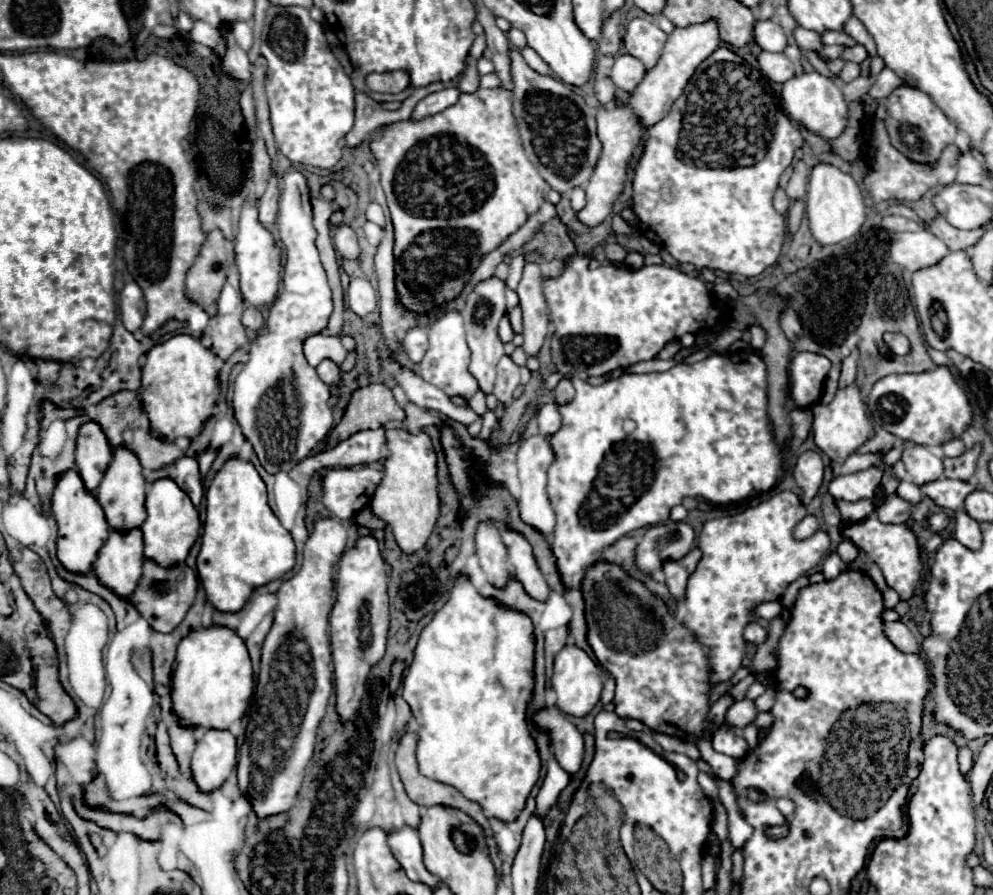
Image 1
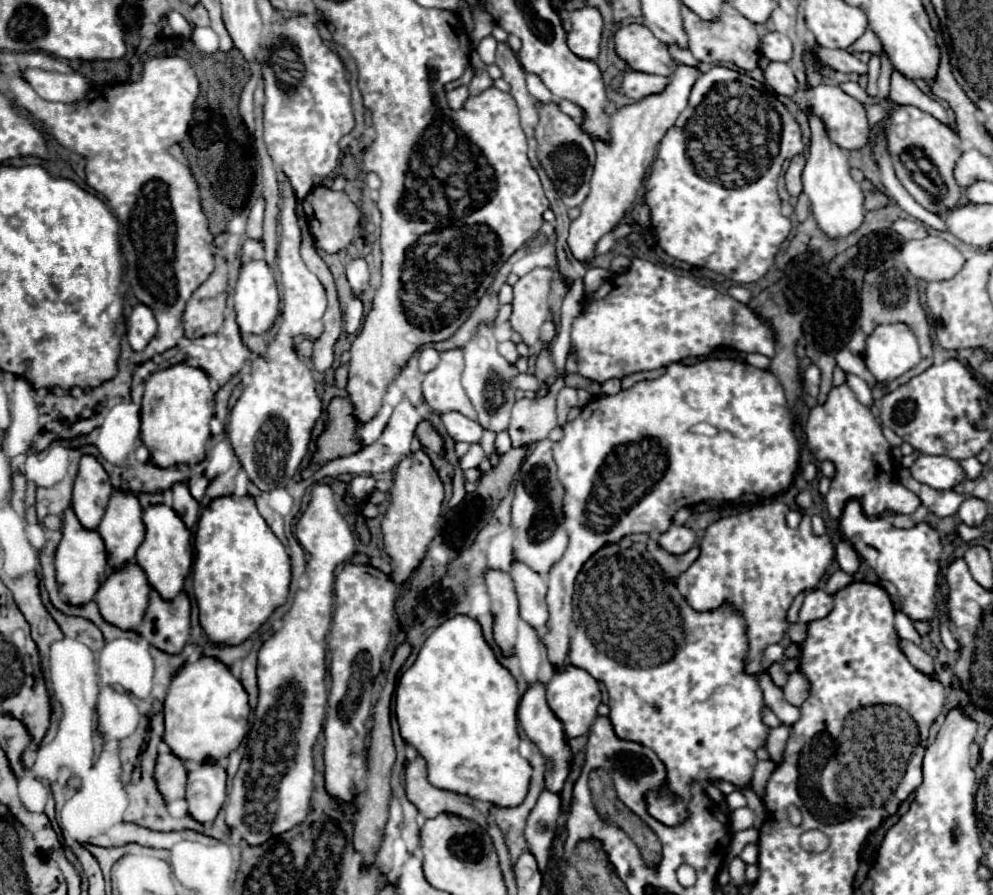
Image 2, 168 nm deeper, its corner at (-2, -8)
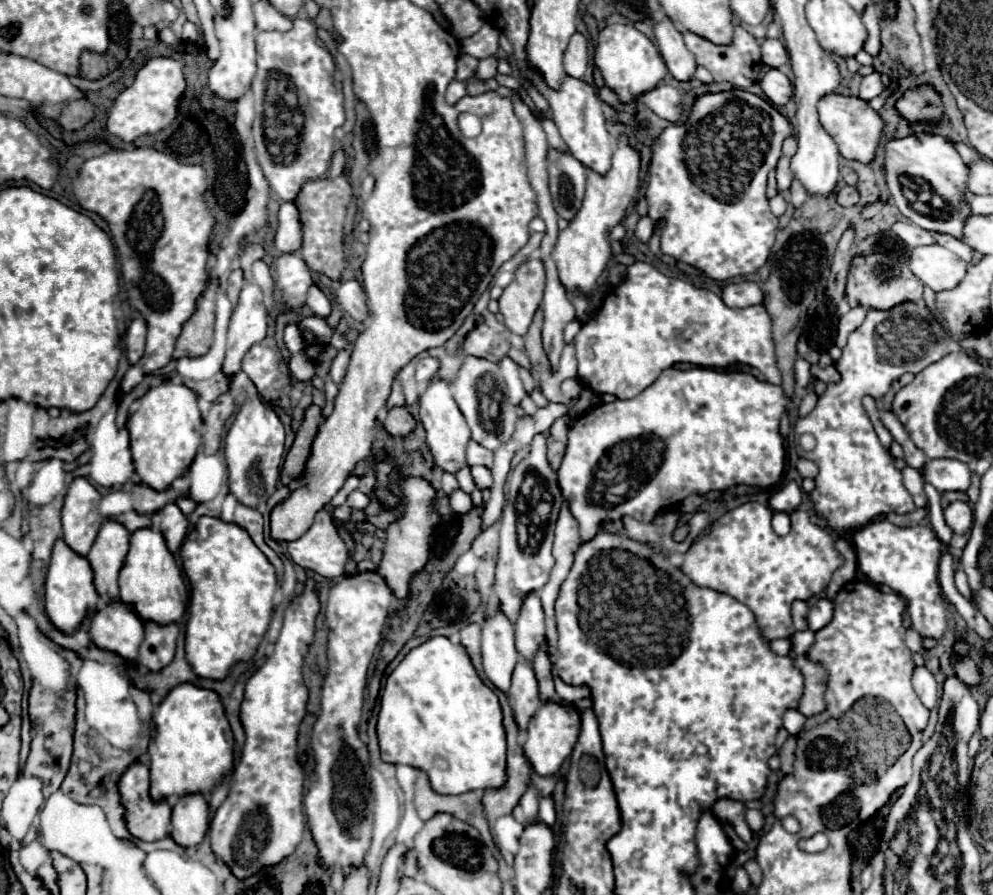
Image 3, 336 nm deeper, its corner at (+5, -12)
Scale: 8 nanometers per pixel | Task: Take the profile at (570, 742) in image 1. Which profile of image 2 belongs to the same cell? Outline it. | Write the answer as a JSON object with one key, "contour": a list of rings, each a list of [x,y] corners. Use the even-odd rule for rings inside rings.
{"contour":[[[532,683],[528,685],[526,693],[522,695],[520,699],[520,705],[518,705],[518,721],[524,729],[524,733],[536,743],[536,747],[542,751],[544,757],[552,759],[552,773],[548,773],[546,777],[546,789],[548,791],[554,791],[554,793],[560,793],[562,787],[564,787],[564,781],[570,773],[570,761],[572,761],[572,753],[566,745],[566,739],[564,739],[564,729],[562,729],[562,723],[556,719],[556,715],[550,711],[548,703],[546,703],[546,685],[544,683]]]}

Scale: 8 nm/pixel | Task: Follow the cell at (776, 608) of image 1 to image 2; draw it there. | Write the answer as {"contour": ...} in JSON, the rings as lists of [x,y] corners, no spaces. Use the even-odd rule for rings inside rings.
{"contour":[[[792,623],[788,627],[788,637],[790,637],[792,643],[802,645],[804,639],[806,639],[806,623]]]}

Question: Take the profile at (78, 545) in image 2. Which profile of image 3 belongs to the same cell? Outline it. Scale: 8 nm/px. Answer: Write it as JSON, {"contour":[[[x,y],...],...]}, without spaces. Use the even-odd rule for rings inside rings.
{"contour":[[[57,539],[49,569],[47,569],[47,581],[45,581],[45,611],[49,619],[61,631],[71,633],[75,631],[75,627],[81,625],[83,617],[97,607],[97,601],[99,601],[99,595],[93,585],[93,569],[89,561],[77,551],[73,551],[63,539]]]}

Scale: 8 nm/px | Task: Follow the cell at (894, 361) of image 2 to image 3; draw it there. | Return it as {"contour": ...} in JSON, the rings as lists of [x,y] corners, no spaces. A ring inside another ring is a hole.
{"contour":[[[925,301],[903,303],[903,307],[893,307],[891,311],[869,311],[863,325],[849,335],[843,355],[835,363],[835,367],[841,373],[841,383],[827,385],[827,391],[819,397],[817,407],[807,417],[797,419],[795,423],[795,441],[798,441],[799,457],[811,459],[819,467],[819,475],[815,477],[815,489],[811,493],[815,511],[821,513],[821,517],[827,521],[827,525],[833,531],[837,533],[851,531],[887,513],[903,515],[915,511],[915,503],[909,491],[903,487],[901,471],[893,467],[893,457],[889,451],[883,449],[873,429],[873,423],[863,409],[861,399],[863,395],[871,395],[875,399],[883,397],[889,391],[891,381],[899,379],[907,371],[919,373],[927,365],[945,357],[947,353],[949,353],[949,335],[943,331],[943,325],[935,317],[935,313],[925,305]]]}

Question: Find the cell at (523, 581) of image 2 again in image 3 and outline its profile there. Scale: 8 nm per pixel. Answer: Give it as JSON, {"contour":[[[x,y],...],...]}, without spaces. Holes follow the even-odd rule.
{"contour":[[[531,591],[525,595],[521,611],[519,611],[519,619],[515,623],[517,651],[523,657],[533,659],[535,651],[539,649],[539,645],[545,641],[545,638],[546,626],[541,599],[539,599],[537,591]]]}

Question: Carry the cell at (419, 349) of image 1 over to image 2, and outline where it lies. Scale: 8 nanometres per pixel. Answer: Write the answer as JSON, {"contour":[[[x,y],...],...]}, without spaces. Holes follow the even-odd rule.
{"contour":[[[424,347],[420,351],[420,369],[426,373],[426,371],[432,371],[436,365],[438,365],[438,359],[440,359],[440,353],[434,351],[432,347]]]}

